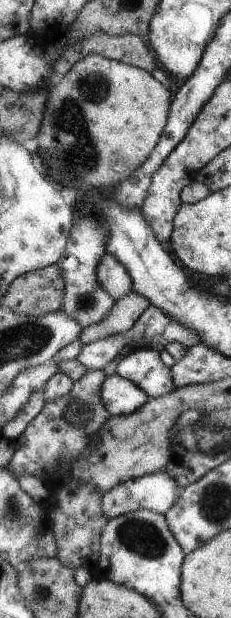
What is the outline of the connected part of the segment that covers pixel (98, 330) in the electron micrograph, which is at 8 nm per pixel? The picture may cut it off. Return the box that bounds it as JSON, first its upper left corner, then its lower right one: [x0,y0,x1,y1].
[79,291,150,344]

